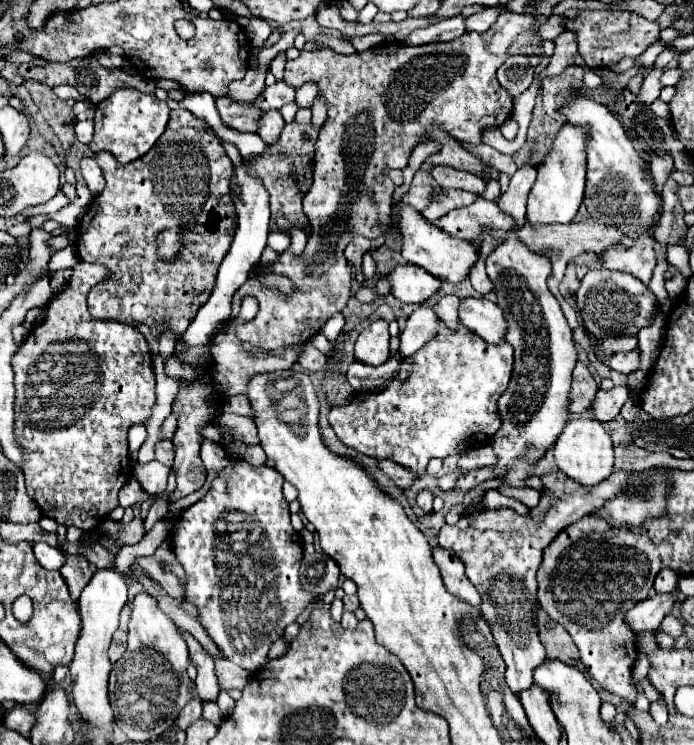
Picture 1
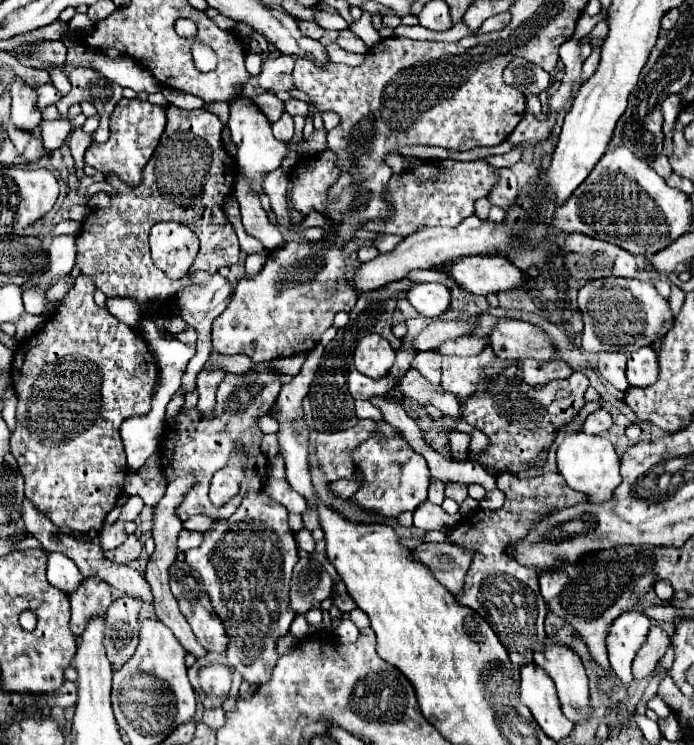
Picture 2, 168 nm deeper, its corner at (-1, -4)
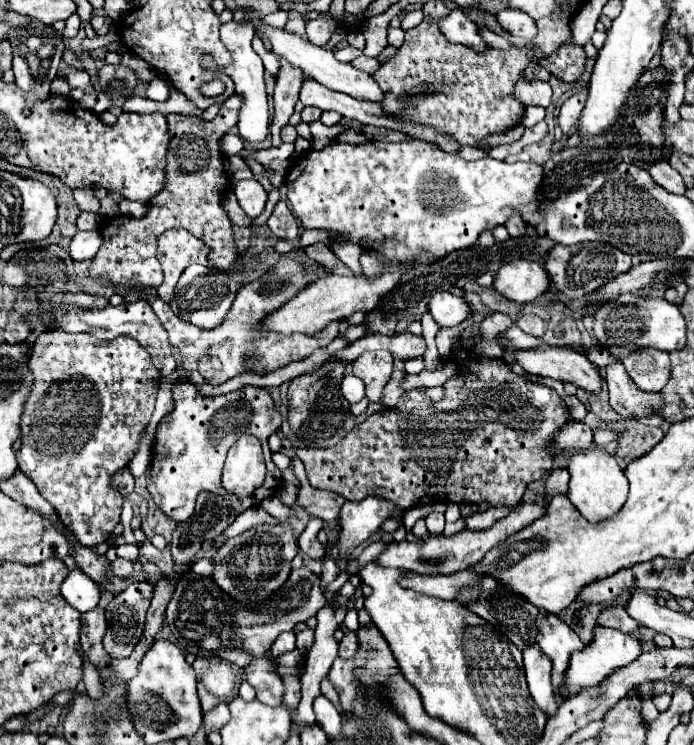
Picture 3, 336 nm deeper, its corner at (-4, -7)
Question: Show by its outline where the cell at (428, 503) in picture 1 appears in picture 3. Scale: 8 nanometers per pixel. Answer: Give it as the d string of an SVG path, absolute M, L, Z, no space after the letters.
M431 513L431 515L425 519L425 523L427 523L429 533L443 533L445 517L443 517L443 513Z

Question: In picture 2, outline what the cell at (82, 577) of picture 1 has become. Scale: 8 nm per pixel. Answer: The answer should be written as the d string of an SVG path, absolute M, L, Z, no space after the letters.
M84 578L82 586L78 586L78 590L74 590L74 594L68 594L70 604L72 604L70 626L72 626L74 636L82 634L88 618L108 610L108 606L112 604L110 590L112 588L106 582L102 582L100 578Z

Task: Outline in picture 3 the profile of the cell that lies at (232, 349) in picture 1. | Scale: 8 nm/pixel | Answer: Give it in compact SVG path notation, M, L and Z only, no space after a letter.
M177 383L173 385L175 411L167 415L155 435L153 461L149 467L147 491L151 493L155 505L175 521L187 521L193 515L195 499L201 491L225 493L221 487L221 471L229 447L243 433L255 435L265 453L267 461L267 479L263 487L257 489L255 503L261 503L265 497L271 497L281 485L281 471L271 461L271 451L267 437L281 427L281 415L275 411L275 403L267 391L259 387L243 387L219 397L205 397L195 385Z

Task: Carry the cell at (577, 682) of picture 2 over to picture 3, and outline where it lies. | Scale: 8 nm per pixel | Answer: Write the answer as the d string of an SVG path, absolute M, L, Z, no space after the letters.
M547 613L537 621L537 643L545 655L553 661L553 671L551 671L551 681L553 689L563 689L563 679L565 671L569 665L569 657L573 651L583 649L581 639L569 625L565 625L557 615Z

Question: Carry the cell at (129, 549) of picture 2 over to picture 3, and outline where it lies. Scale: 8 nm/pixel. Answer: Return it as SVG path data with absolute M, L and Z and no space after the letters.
M119 557L109 565L111 573L113 573L113 575L117 575L117 577L129 577L129 575L133 573L133 567L135 567L135 563L133 563L133 561L119 559Z

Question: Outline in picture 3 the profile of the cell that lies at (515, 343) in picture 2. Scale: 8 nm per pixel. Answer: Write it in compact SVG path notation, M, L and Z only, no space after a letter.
M543 345L541 349L519 351L517 363L533 375L573 383L593 395L601 393L601 371L583 353L575 349Z

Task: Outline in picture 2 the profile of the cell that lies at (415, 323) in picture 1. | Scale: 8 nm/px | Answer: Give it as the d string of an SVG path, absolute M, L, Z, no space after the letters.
M462 336L456 340L448 340L440 344L434 352L444 356L444 354L456 354L456 356L472 356L478 354L484 346L488 344L488 338L474 338L474 336Z

